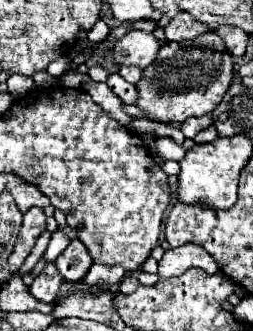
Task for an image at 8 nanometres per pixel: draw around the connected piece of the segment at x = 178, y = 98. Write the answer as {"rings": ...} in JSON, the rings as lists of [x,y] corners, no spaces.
{"rings":[[[208,31],[206,35],[200,35],[194,39],[194,45],[188,49],[184,43],[168,43],[158,51],[158,57],[144,69],[142,81],[138,81],[138,101],[136,105],[146,113],[146,117],[158,121],[158,123],[184,123],[188,117],[202,117],[206,113],[212,113],[212,109],[222,101],[226,95],[230,83],[232,83],[232,71],[234,63],[228,55],[224,41]]]}

